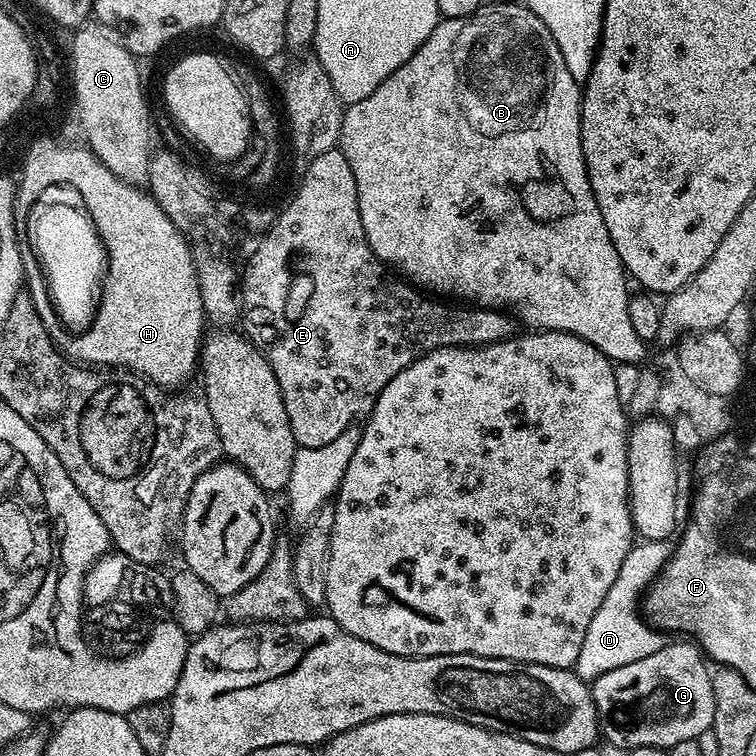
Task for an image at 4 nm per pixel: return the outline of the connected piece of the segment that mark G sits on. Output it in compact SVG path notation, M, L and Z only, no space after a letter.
M665 642L662 650L654 650L647 658L630 662L630 666L618 666L618 670L610 670L610 674L591 681L605 741L608 739L621 750L638 746L658 746L666 750L674 746L674 742L695 740L711 729L714 690L709 661L695 643L684 643L688 644Z

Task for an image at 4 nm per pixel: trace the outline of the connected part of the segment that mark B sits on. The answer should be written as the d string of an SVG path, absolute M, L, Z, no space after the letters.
M523 3L492 4L489 8L487 5L472 16L441 19L430 38L426 38L415 54L402 62L402 66L398 66L398 70L394 70L394 74L390 74L390 78L374 90L374 94L362 98L362 102L347 105L338 147L346 162L350 162L350 170L354 170L362 230L370 242L370 250L374 250L381 264L397 273L405 272L400 274L417 289L444 298L465 296L469 305L507 310L519 323L521 320L529 324L529 329L569 332L602 350L602 354L616 364L640 366L648 356L649 345L638 338L630 323L630 280L624 271L624 263L618 258L618 250L614 250L614 242L610 242L610 230L606 230L606 222L602 222L602 210L598 210L598 202L590 186L582 150L581 95L581 85L572 77L570 70L566 70L562 50L558 50L558 42L554 42L554 34L546 30L542 18L535 16Z

